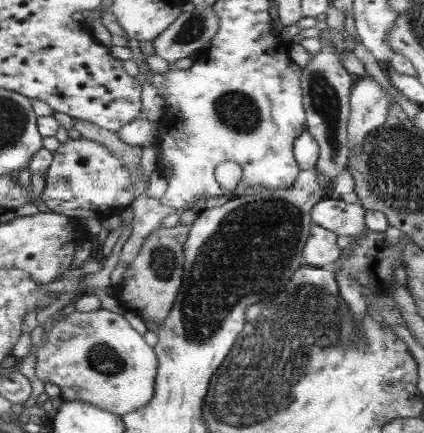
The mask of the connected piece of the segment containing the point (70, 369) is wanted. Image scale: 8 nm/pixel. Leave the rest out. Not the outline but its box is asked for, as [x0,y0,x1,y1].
[35,307,160,416]

